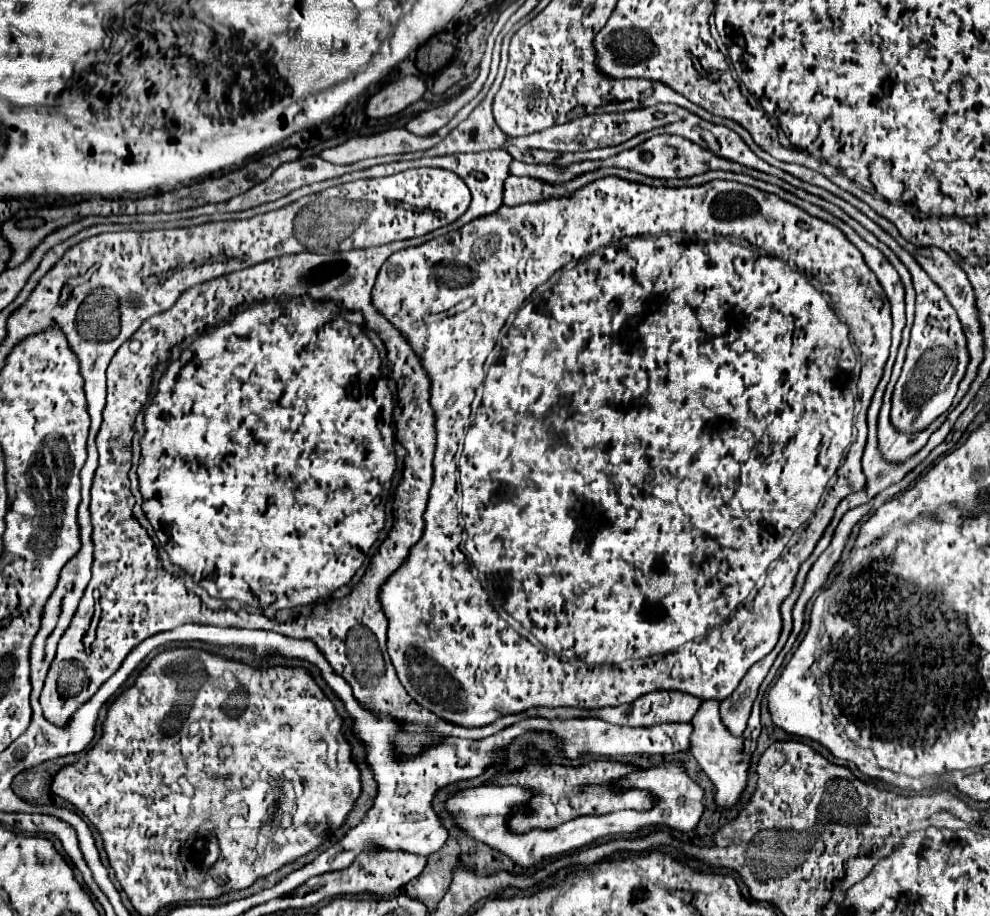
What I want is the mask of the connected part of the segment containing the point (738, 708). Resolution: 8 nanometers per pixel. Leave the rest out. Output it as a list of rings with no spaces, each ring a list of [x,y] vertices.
[[[742,679],[740,685],[736,687],[736,691],[720,703],[720,719],[726,725],[726,729],[736,737],[740,737],[746,729],[746,721],[750,717],[750,709],[756,699],[760,683],[762,681],[744,681]]]

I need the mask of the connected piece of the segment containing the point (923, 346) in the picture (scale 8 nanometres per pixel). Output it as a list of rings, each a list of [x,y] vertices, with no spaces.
[[[900,249],[896,257],[910,271],[912,283],[916,289],[916,319],[914,319],[912,339],[910,339],[908,355],[906,355],[906,357],[916,357],[916,353],[920,353],[920,357],[916,357],[916,373],[912,373],[912,389],[924,389],[924,377],[928,377],[928,393],[940,393],[940,397],[944,397],[944,405],[950,407],[956,395],[958,383],[964,379],[964,373],[970,361],[964,329],[960,325],[960,319],[954,307],[948,303],[944,291],[934,285],[934,281],[916,263],[916,259],[906,249]]]

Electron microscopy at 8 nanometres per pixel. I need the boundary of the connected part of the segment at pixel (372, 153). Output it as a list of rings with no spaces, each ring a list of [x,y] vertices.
[[[388,129],[368,137],[352,137],[334,149],[322,151],[320,157],[334,165],[350,165],[368,157],[398,155],[408,151],[416,151],[416,135],[406,129]]]

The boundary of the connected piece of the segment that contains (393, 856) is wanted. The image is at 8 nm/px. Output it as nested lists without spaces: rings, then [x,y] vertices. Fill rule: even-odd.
[[[370,849],[360,853],[360,857],[356,857],[356,861],[352,863],[350,871],[348,871],[348,893],[376,893],[376,895],[388,895],[394,893],[396,889],[404,887],[408,881],[416,879],[424,867],[426,867],[428,857],[420,857],[414,853],[400,853],[400,851],[382,851],[382,849]]]

